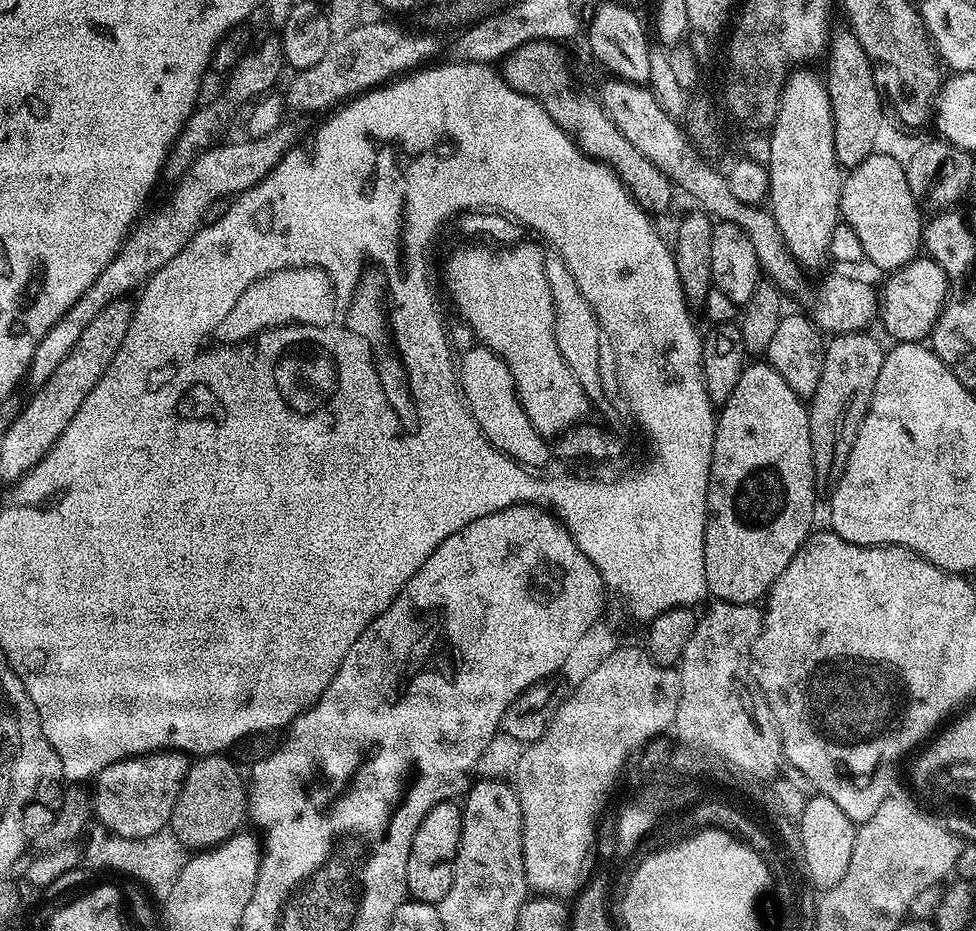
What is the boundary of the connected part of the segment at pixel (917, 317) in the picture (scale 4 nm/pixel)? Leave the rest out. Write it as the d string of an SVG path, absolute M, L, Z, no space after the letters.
M917 258L906 266L887 273L888 281L878 292L878 320L893 337L902 344L919 344L932 334L940 311L948 300L948 275L938 261L931 258Z

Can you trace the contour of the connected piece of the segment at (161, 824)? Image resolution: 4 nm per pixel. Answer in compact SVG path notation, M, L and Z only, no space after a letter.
M183 753L149 754L111 763L93 783L95 819L117 839L141 840L163 831L171 823L189 767L189 759Z

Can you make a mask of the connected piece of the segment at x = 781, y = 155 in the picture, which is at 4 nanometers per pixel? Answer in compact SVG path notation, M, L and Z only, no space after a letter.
M789 79L785 85L780 109L770 129L768 140L767 195L772 195L770 211L784 239L792 259L801 269L816 268L829 259L828 251L834 234L834 226L841 219L840 186L842 169L834 154L834 118L828 97L828 89L816 80Z

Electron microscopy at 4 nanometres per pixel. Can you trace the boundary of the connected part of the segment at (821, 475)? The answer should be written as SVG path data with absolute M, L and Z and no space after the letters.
M861 330L859 332L841 332L833 335L831 339L825 343L824 346L824 361L822 362L822 378L818 378L818 390L814 390L814 394L810 397L808 404L808 417L810 418L810 450L814 454L814 474L816 475L816 486L820 490L831 490L835 488L836 483L842 478L842 474L846 470L846 462L848 455L852 449L852 437L856 434L857 425L851 424L848 421L848 404L860 404L860 406L867 406L874 398L874 386L878 386L878 374L882 374L882 362L884 361L884 353L886 351L885 345L880 345L874 337L871 336L871 331Z

